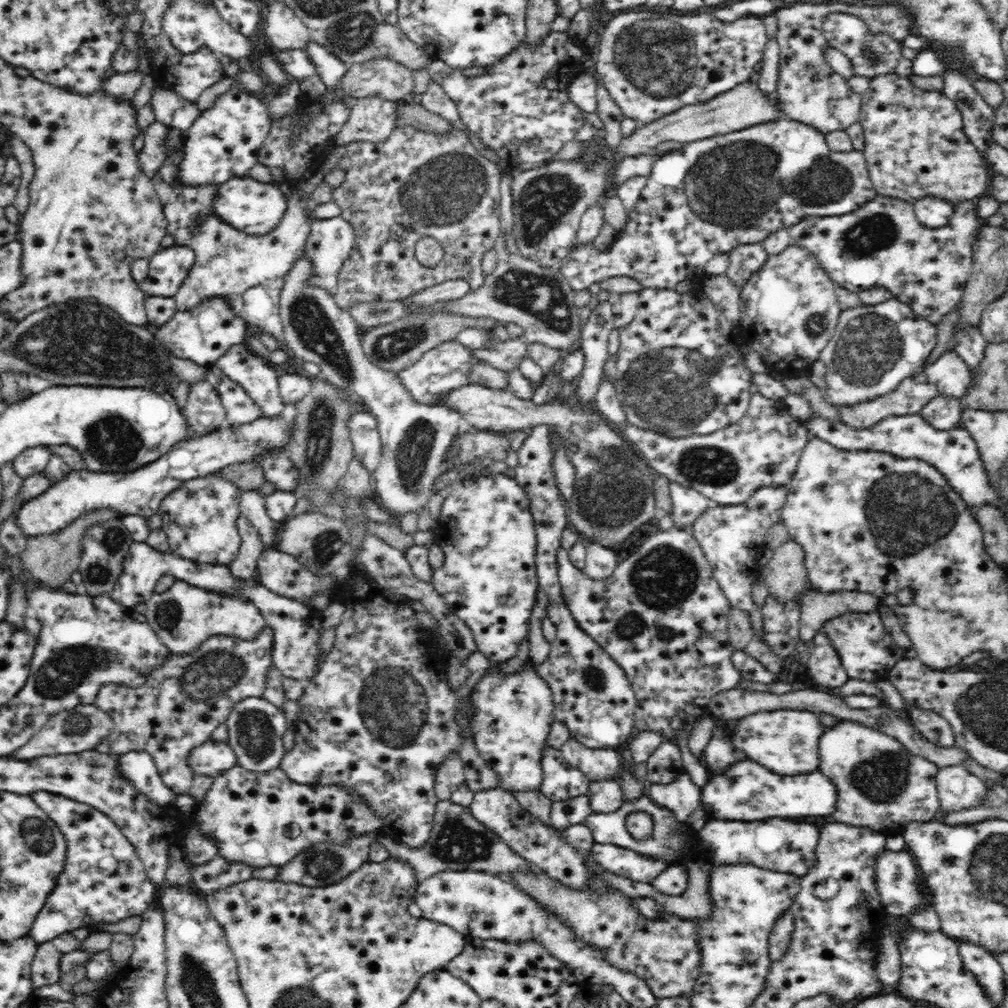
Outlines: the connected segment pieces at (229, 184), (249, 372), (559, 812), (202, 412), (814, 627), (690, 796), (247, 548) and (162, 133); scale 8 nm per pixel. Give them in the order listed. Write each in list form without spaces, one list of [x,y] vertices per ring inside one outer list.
[[[248,176],[234,177],[216,188],[213,212],[229,226],[248,236],[262,236],[275,229],[284,218],[288,197],[276,182],[258,182]]]
[[[247,343],[231,346],[214,364],[232,381],[238,383],[261,408],[261,414],[274,418],[285,403],[278,390],[279,376],[262,365]]]
[[[580,795],[561,801],[553,801],[550,810],[550,824],[558,831],[573,824],[584,824],[590,815],[587,795]]]
[[[206,381],[194,383],[190,387],[188,402],[184,409],[184,419],[194,433],[192,438],[208,435],[208,431],[224,424],[226,411],[216,389]]]
[[[807,589],[802,594],[800,642],[808,644],[821,632],[826,620],[844,612],[870,612],[880,606],[877,596],[868,592],[821,592]]]
[[[686,773],[676,777],[670,784],[653,785],[650,790],[654,803],[670,809],[681,821],[686,821],[700,804],[700,787]]]
[[[242,515],[237,520],[237,528],[240,534],[240,551],[228,568],[236,579],[256,579],[260,556],[267,547],[261,542],[258,530]]]
[[[154,121],[144,130],[144,149],[138,155],[139,166],[143,174],[149,176],[156,175],[156,172],[163,166],[163,162],[168,157],[168,140],[170,127],[160,121]]]

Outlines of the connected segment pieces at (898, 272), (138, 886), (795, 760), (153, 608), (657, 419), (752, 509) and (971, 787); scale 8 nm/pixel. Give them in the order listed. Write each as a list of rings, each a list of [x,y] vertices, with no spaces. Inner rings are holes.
[[[877,195],[852,212],[826,218],[810,216],[792,225],[787,231],[790,233],[792,244],[807,248],[817,256],[837,287],[849,292],[886,288],[892,298],[910,305],[914,313],[936,325],[961,302],[965,284],[972,272],[972,254],[977,235],[984,223],[978,216],[975,204],[969,200],[960,200],[960,203],[953,205],[953,214],[948,224],[940,228],[930,228],[918,220],[913,203]]]
[[[38,791],[32,792],[30,796],[40,809],[57,824],[67,843],[65,865],[57,877],[56,888],[53,888],[53,891],[48,895],[45,905],[40,909],[28,932],[38,944],[54,940],[57,936],[71,933],[77,928],[96,931],[100,924],[116,923],[131,916],[141,916],[146,909],[156,905],[154,902],[156,886],[149,880],[144,863],[136,854],[134,845],[124,837],[120,827],[108,815],[92,805],[80,803],[80,801],[68,799],[68,797],[56,793]]]
[[[794,709],[758,711],[752,716],[738,719],[738,724],[730,730],[731,742],[738,746],[738,751],[744,750],[750,759],[776,774],[792,776],[794,772],[820,772],[820,754],[816,752],[816,736],[820,736],[820,728],[824,726],[812,712]]]
[[[178,579],[163,593],[154,593],[152,598],[145,602],[145,604],[145,617],[152,631],[156,633],[161,643],[170,649],[171,654],[180,656],[196,652],[203,642],[216,636],[234,636],[244,641],[254,640],[267,627],[266,620],[259,611],[259,608],[252,603],[252,600],[244,600],[236,596],[226,596],[223,592],[202,590]]]
[[[643,288],[642,291],[638,292],[638,297],[639,304],[632,322],[619,329],[620,344],[616,360],[619,377],[616,394],[623,411],[626,413],[629,424],[638,428],[663,433],[664,436],[682,438],[688,435],[712,434],[712,432],[738,422],[746,414],[749,407],[751,397],[750,376],[752,373],[744,366],[741,353],[738,351],[736,343],[732,341],[732,327],[734,324],[729,318],[726,318],[726,315],[710,299],[701,294],[698,288],[691,290],[687,295],[684,292],[675,292],[672,289],[666,288]]]
[[[785,486],[760,488],[745,504],[714,505],[692,525],[692,535],[713,569],[721,591],[729,605],[745,610],[756,629],[764,627],[761,606],[752,599],[752,585],[760,575],[759,553],[764,548],[766,532],[781,520],[782,507],[787,502]]]
[[[962,765],[939,768],[936,782],[939,819],[952,812],[974,808],[984,800],[984,796],[988,796],[988,789],[981,778],[970,774]]]

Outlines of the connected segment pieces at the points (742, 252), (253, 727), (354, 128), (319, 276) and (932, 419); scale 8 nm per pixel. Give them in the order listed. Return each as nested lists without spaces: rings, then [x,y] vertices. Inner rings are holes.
[[[761,242],[735,247],[728,253],[729,266],[724,275],[742,292],[752,273],[759,271],[768,257],[769,254]]]
[[[248,697],[236,703],[225,722],[228,738],[236,763],[249,772],[267,773],[282,768],[281,758],[286,754],[282,737],[287,730],[287,717],[279,707],[268,702],[264,697]]]
[[[378,97],[355,99],[350,116],[333,140],[334,145],[347,146],[352,142],[382,144],[396,126],[394,112],[399,103]]]
[[[338,215],[331,219],[315,219],[311,224],[305,246],[305,256],[312,264],[312,275],[304,280],[304,283],[311,288],[327,290],[334,297],[337,288],[337,274],[344,261],[350,256],[354,240],[352,224],[348,223],[344,217]]]
[[[936,397],[930,400],[919,413],[932,427],[946,431],[957,427],[962,414],[961,403],[948,397]]]

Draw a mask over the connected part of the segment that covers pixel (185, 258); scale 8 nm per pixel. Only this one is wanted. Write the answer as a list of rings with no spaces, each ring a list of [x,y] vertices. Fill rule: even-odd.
[[[175,244],[161,248],[149,258],[149,272],[139,283],[145,297],[174,297],[192,268],[194,258],[194,251],[190,247]]]

